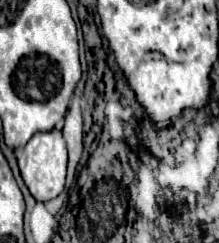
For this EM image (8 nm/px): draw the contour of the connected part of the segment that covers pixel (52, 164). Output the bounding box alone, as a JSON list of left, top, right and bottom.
[20,128,68,202]

